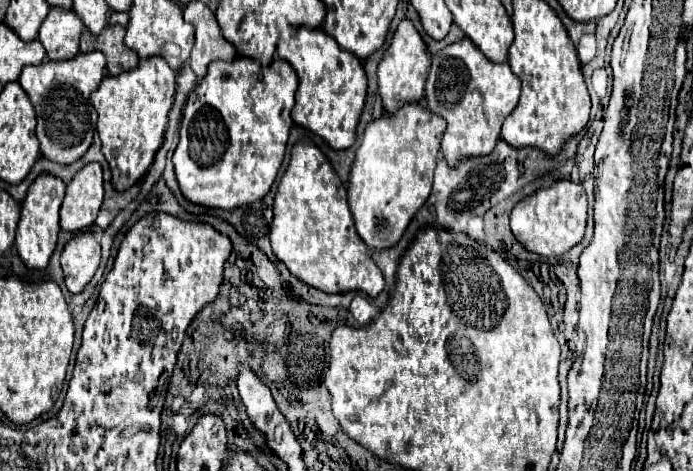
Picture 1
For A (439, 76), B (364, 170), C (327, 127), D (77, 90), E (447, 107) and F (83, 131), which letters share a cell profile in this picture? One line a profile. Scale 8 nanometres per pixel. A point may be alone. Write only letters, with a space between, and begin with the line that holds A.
A E
B
C
D F

